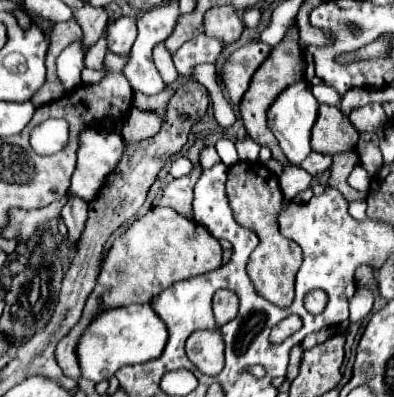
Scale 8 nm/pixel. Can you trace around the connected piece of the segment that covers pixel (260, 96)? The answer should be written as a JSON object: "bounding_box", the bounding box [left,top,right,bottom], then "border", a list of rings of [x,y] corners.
{"bounding_box":[239,26,305,166],"border":[[[293,26],[287,34],[287,38],[283,40],[283,44],[275,46],[269,54],[269,58],[259,66],[259,70],[253,74],[251,78],[251,86],[249,90],[245,92],[245,98],[241,100],[239,104],[239,110],[241,110],[241,118],[243,118],[243,124],[245,124],[245,130],[247,130],[247,136],[253,138],[257,144],[261,146],[267,146],[273,154],[273,158],[281,164],[281,166],[287,166],[287,158],[281,154],[281,148],[273,136],[273,132],[269,130],[267,126],[267,110],[269,106],[273,104],[273,98],[277,98],[277,94],[281,94],[281,90],[289,88],[293,82],[299,82],[303,80],[303,72],[305,72],[305,62],[303,62],[303,56],[301,56],[301,50],[299,50],[299,44],[297,44],[297,26]]]}

